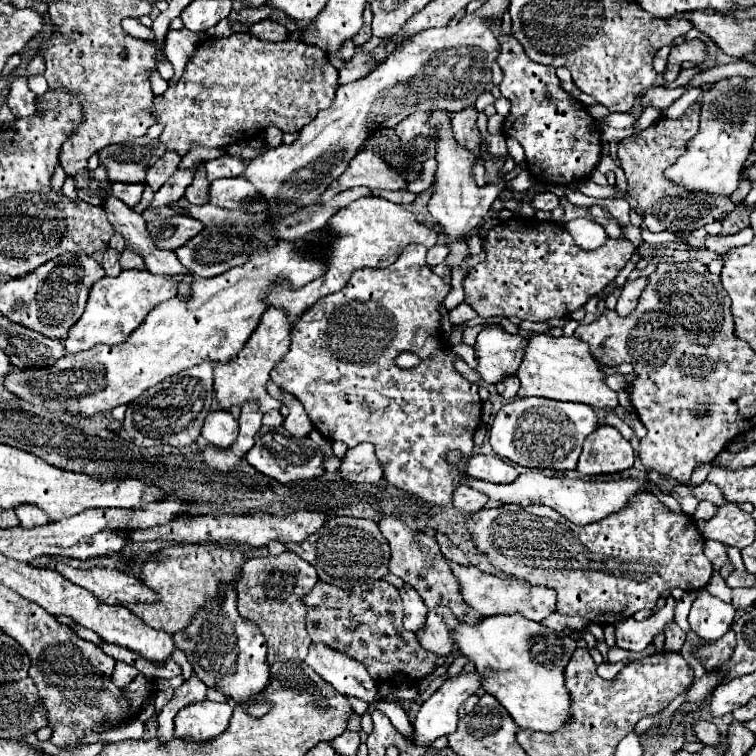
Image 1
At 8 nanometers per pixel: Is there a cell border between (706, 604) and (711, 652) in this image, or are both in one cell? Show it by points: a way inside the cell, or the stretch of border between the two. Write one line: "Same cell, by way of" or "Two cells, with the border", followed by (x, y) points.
Two cells, with the border (706, 641), (718, 640), (720, 637), (723, 637), (728, 631), (731, 630)

